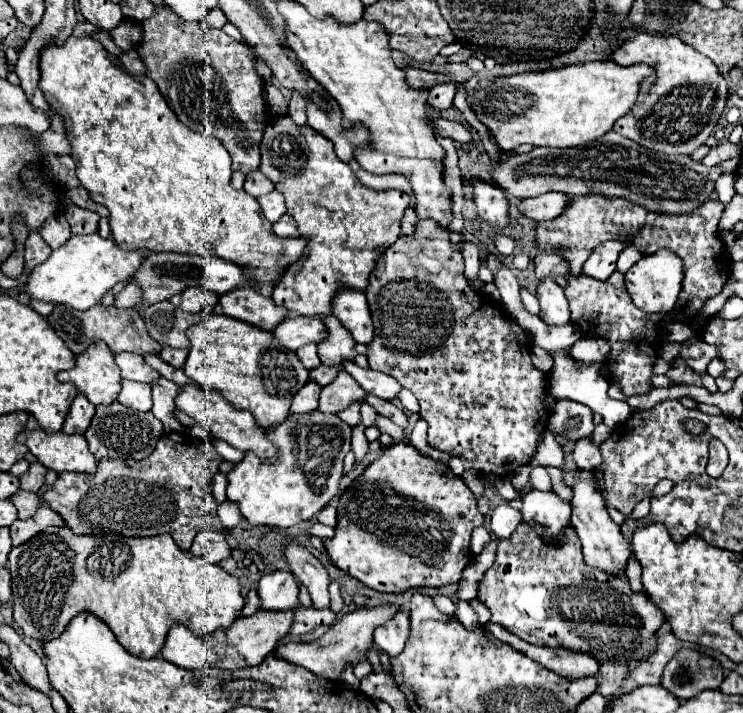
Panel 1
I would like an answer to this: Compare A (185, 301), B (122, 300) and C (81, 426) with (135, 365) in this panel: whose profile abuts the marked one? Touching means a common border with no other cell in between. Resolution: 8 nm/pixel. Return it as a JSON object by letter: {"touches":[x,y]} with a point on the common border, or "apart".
{"A":"apart","B":"apart","C":"apart"}

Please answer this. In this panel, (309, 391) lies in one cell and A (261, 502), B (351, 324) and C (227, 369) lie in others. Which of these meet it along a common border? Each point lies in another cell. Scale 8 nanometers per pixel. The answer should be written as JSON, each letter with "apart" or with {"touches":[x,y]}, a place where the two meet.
{"A":{"touches":[303,414]},"B":"apart","C":{"touches":[296,394]}}

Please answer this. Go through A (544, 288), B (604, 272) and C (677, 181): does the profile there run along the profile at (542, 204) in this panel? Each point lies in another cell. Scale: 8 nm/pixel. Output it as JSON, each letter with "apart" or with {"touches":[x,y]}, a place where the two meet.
{"A":"apart","B":"apart","C":{"touches":[545,193]}}

